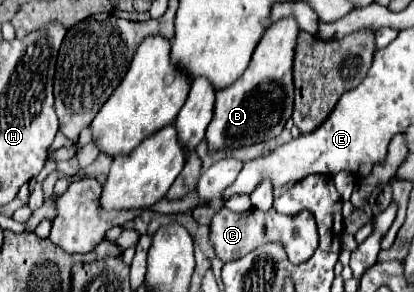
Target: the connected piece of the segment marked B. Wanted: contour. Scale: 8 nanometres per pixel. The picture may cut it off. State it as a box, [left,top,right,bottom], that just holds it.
[206,18,300,152]

